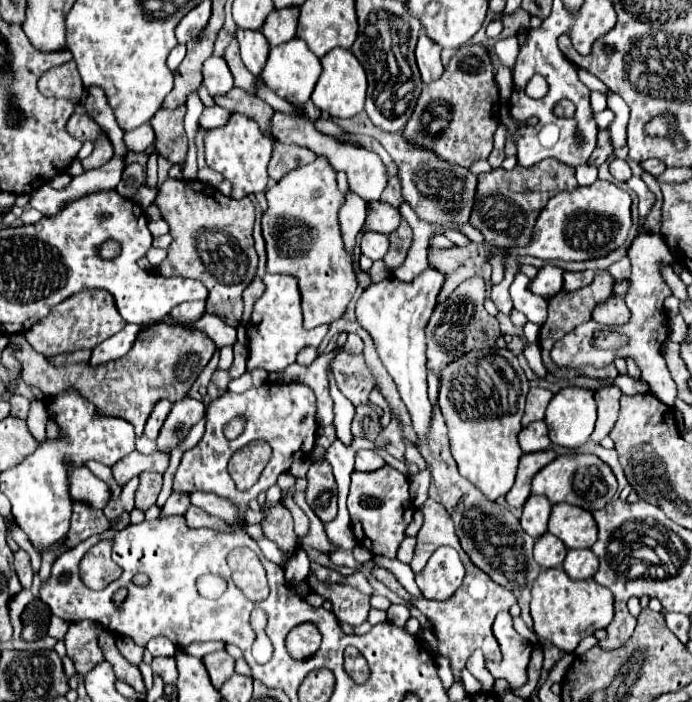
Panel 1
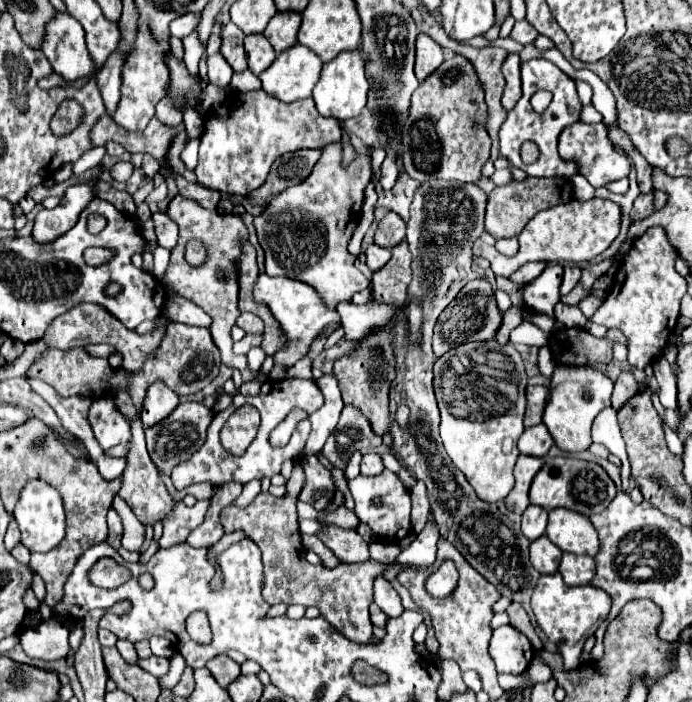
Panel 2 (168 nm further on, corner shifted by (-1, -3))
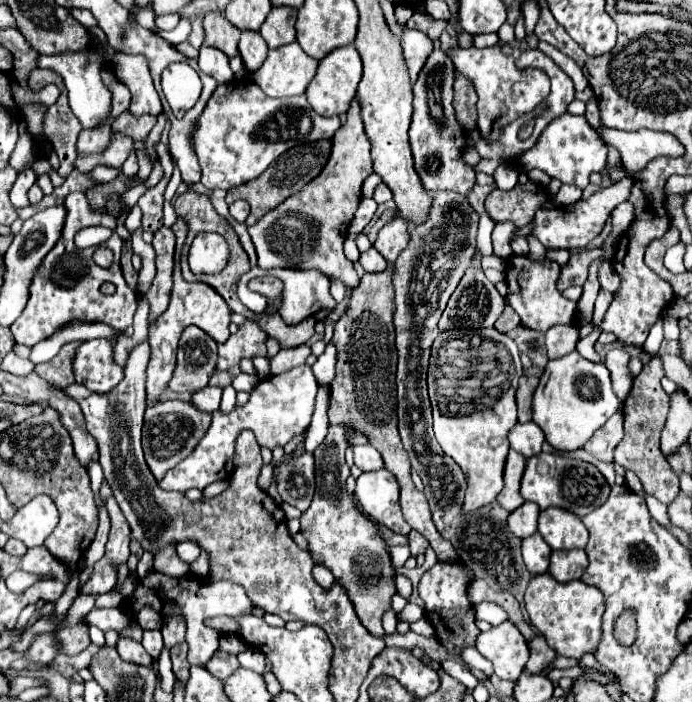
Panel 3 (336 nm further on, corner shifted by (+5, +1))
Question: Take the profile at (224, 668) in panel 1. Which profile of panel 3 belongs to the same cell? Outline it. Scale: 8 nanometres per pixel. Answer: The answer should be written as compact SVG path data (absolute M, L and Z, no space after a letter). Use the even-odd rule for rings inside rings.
M217 650L217 654L213 654L213 658L207 662L205 668L207 668L213 676L217 676L219 680L227 680L227 678L239 668L239 660L237 660L235 654Z

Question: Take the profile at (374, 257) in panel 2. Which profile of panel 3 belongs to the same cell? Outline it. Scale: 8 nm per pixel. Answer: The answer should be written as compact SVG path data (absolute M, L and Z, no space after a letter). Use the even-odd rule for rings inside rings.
M375 248L363 252L359 258L359 264L363 266L365 272L383 272L387 268L387 260Z

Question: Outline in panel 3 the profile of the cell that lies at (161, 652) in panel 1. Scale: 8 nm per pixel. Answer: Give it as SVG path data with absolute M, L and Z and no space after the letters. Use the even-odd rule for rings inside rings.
M145 630L143 634L143 648L147 650L147 654L151 658L157 658L161 648L163 648L163 638L161 638L161 630Z

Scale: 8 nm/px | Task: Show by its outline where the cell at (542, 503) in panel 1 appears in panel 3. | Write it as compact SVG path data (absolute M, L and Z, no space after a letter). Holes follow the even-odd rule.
M525 502L523 506L519 506L509 514L507 526L519 538L527 538L537 532L537 518L539 518L539 506L533 502Z

